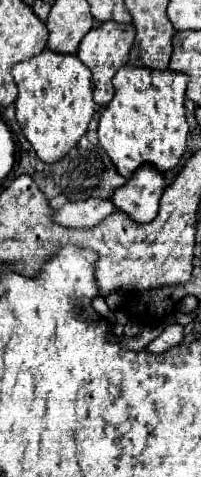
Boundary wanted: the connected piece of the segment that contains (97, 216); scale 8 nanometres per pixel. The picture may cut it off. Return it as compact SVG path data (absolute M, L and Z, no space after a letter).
M88 199L66 203L52 213L52 219L64 227L94 227L114 211L110 199Z

